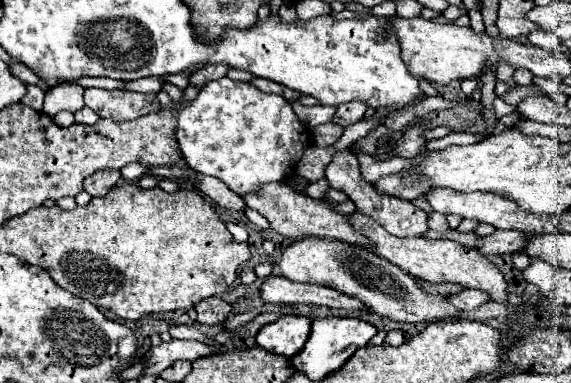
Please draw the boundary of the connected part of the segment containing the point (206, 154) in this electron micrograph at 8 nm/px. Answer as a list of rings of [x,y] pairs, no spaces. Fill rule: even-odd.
[[[224,76],[220,80],[208,82],[200,90],[196,100],[188,104],[174,102],[166,92],[158,92],[158,100],[162,106],[172,108],[178,114],[176,138],[178,138],[186,164],[200,174],[220,178],[236,194],[254,192],[260,184],[276,182],[276,180],[284,182],[286,178],[294,176],[302,154],[310,146],[310,132],[300,122],[300,118],[294,114],[288,100],[282,98],[280,94],[264,94],[248,82],[236,82]]]

